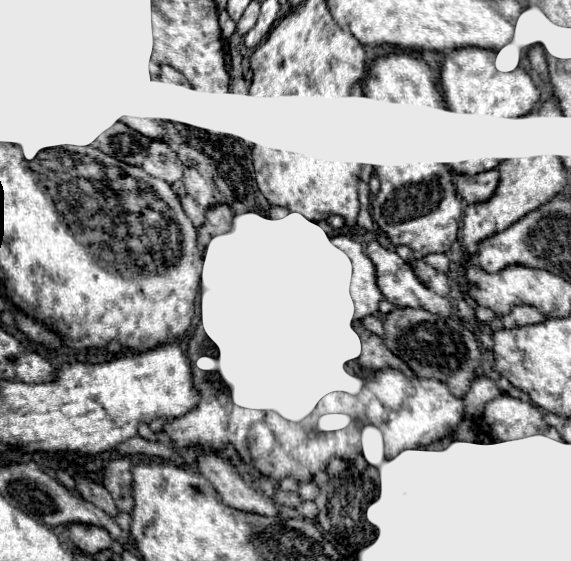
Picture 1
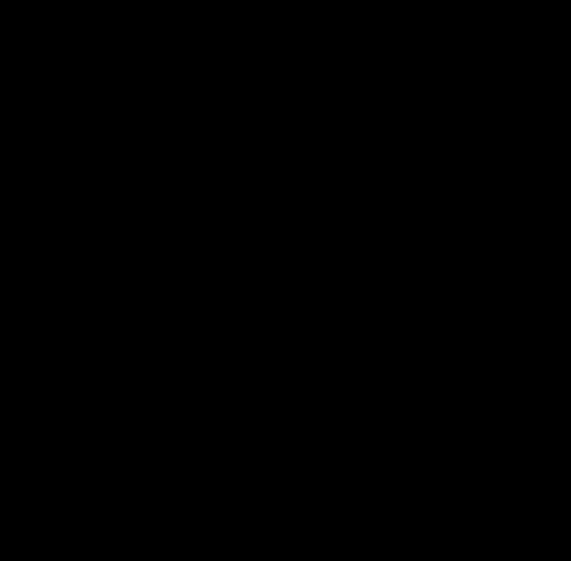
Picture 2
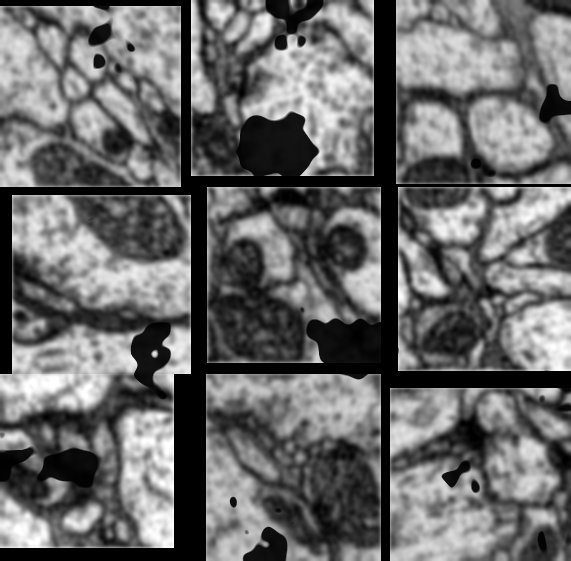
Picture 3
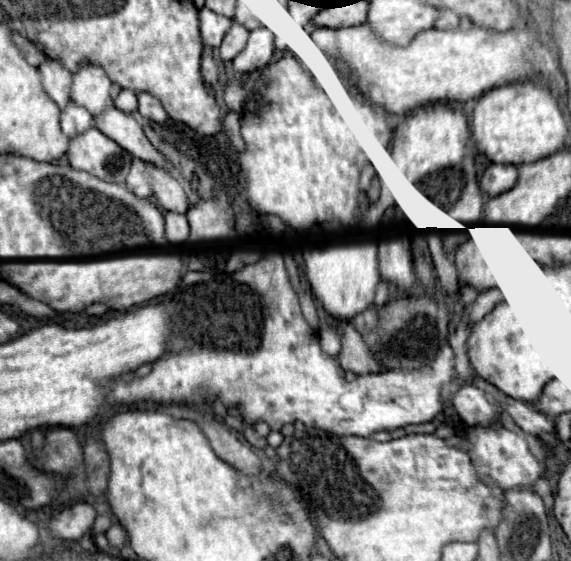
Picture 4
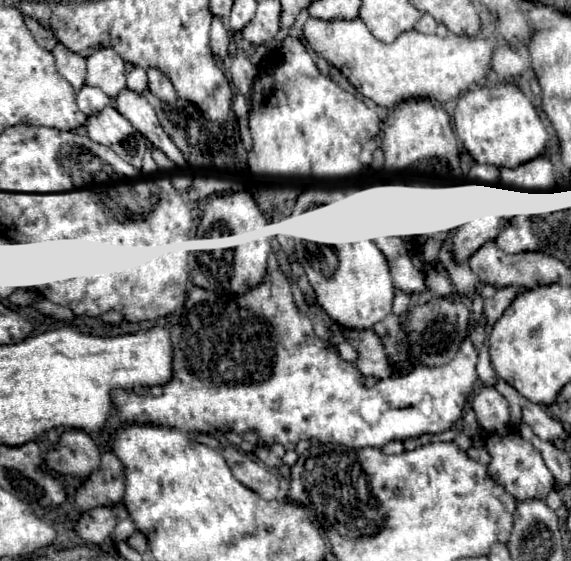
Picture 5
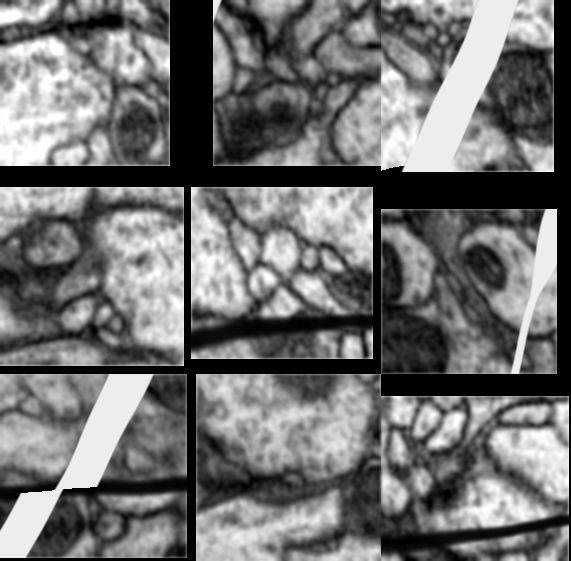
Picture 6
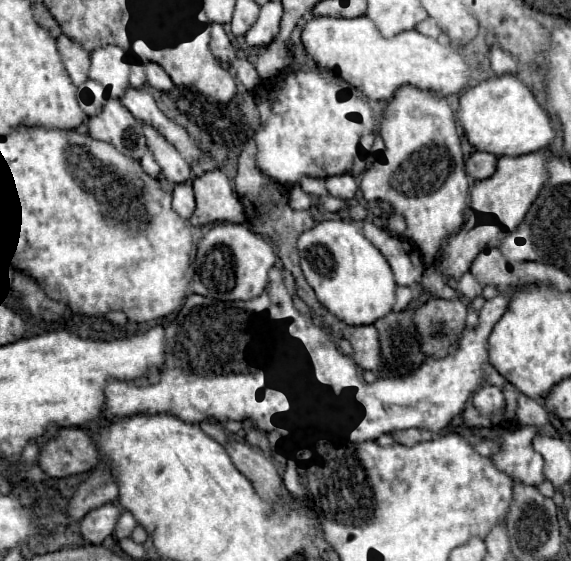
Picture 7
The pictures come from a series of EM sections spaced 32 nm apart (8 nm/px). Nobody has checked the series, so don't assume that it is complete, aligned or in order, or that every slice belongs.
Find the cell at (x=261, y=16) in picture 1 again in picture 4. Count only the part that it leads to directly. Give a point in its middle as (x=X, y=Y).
(x=259, y=52)

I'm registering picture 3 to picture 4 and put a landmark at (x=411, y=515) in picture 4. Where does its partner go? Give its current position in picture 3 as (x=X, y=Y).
(x=418, y=545)

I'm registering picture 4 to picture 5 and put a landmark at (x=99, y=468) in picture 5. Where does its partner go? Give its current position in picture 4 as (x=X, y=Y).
(x=81, y=462)

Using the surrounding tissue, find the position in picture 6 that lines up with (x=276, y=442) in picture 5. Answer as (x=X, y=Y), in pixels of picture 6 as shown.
(x=429, y=23)

